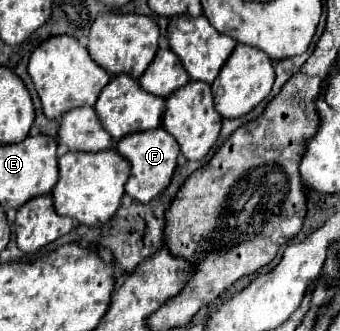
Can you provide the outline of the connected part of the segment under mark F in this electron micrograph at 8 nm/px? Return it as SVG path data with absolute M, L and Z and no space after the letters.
M164 128L128 134L118 142L116 150L132 164L132 172L126 182L126 194L138 202L150 202L170 184L170 178L176 168L176 156L180 152L176 140L172 140L172 136L168 136L168 132L164 132Z

